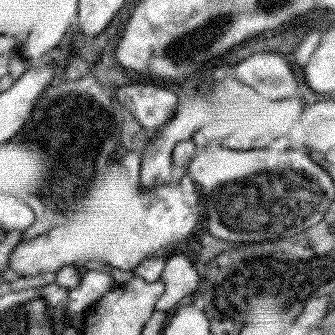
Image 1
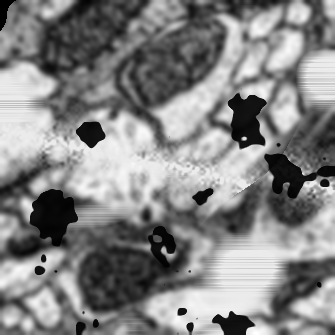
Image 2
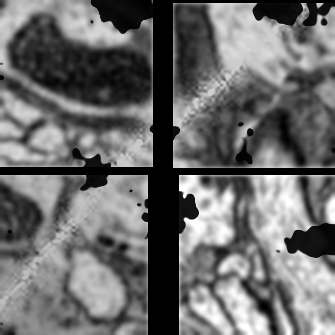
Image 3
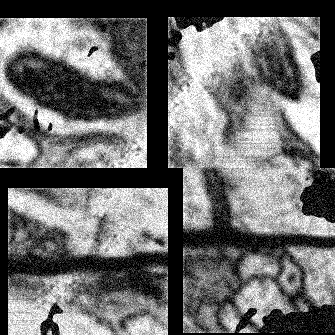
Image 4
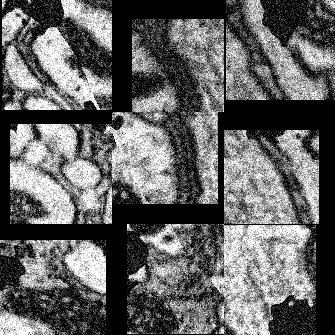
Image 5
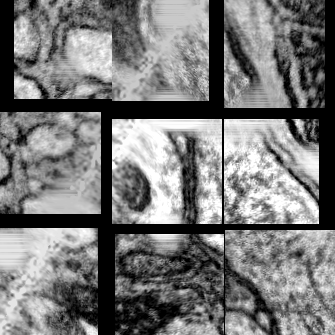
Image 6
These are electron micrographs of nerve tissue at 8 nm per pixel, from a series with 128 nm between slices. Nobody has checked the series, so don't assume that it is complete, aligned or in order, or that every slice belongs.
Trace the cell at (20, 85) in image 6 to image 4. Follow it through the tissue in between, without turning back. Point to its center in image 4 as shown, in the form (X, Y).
(10, 146)

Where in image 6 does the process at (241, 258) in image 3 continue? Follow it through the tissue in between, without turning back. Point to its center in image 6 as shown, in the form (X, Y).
(237, 297)

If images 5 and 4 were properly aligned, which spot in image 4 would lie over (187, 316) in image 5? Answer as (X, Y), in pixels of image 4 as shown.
(209, 283)

